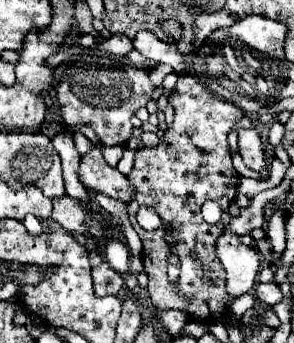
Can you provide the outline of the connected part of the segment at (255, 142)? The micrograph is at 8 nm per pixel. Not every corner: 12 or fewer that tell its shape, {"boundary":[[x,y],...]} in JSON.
{"boundary":[[255,129],[239,131],[239,155],[253,171],[265,169],[265,145]]}

